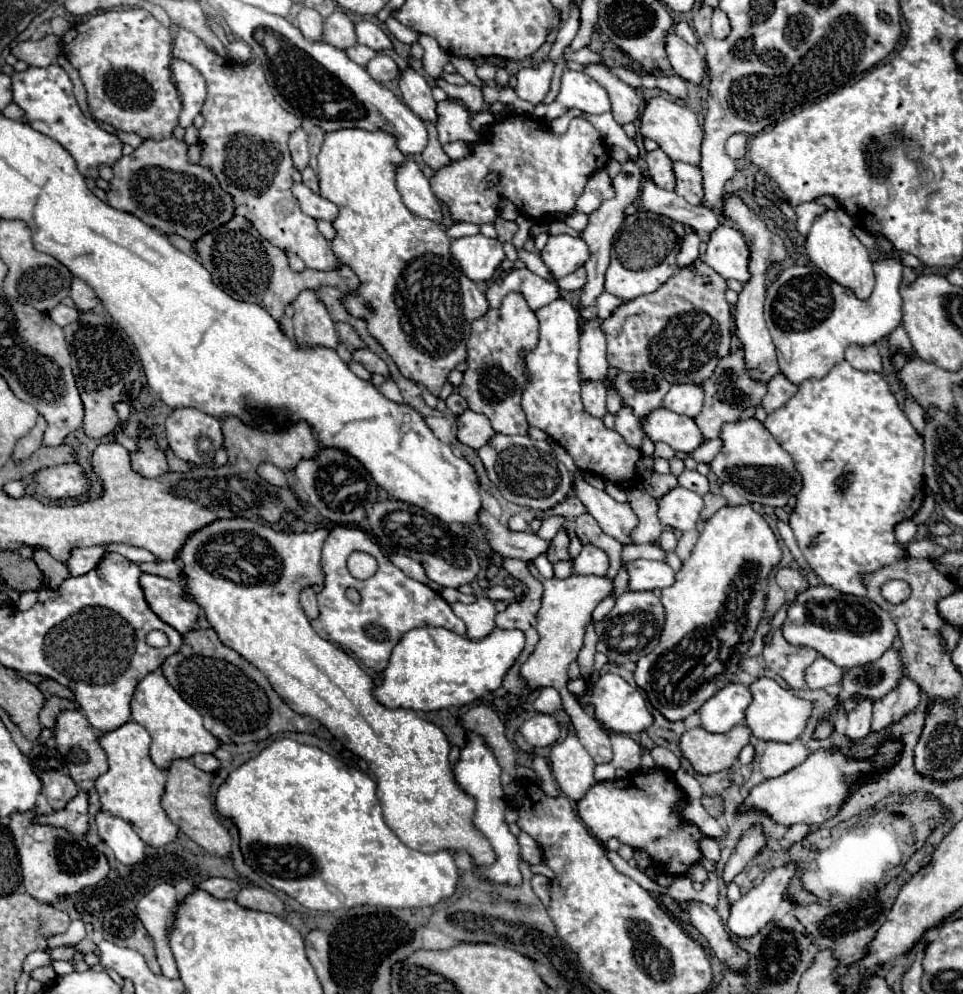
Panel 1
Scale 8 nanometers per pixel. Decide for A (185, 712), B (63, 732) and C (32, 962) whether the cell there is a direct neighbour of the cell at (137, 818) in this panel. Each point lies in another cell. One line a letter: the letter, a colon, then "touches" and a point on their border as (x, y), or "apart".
A: touches (150, 743)
B: touches (106, 758)
C: apart

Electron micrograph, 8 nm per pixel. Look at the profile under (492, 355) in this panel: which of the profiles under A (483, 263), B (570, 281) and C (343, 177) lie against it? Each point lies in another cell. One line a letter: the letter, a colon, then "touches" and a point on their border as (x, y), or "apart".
A: apart
B: apart
C: touches (471, 330)

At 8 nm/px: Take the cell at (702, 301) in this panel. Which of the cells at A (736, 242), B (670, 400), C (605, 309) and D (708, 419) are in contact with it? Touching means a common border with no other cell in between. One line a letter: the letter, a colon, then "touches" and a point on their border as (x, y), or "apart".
A: touches (712, 268)
B: touches (687, 383)
C: touches (612, 310)
D: touches (715, 368)

